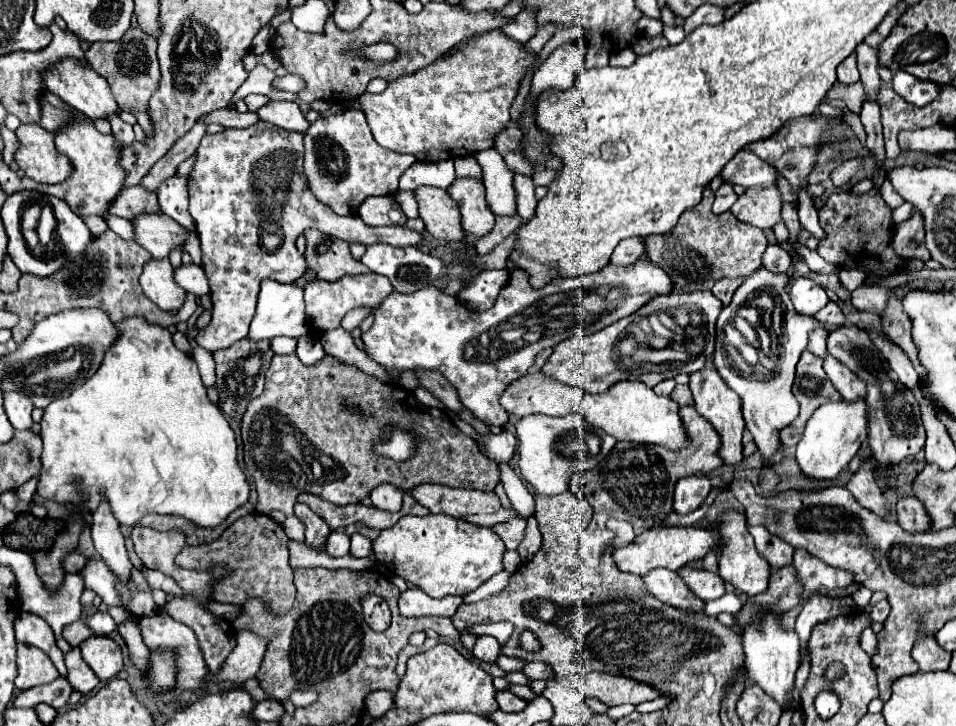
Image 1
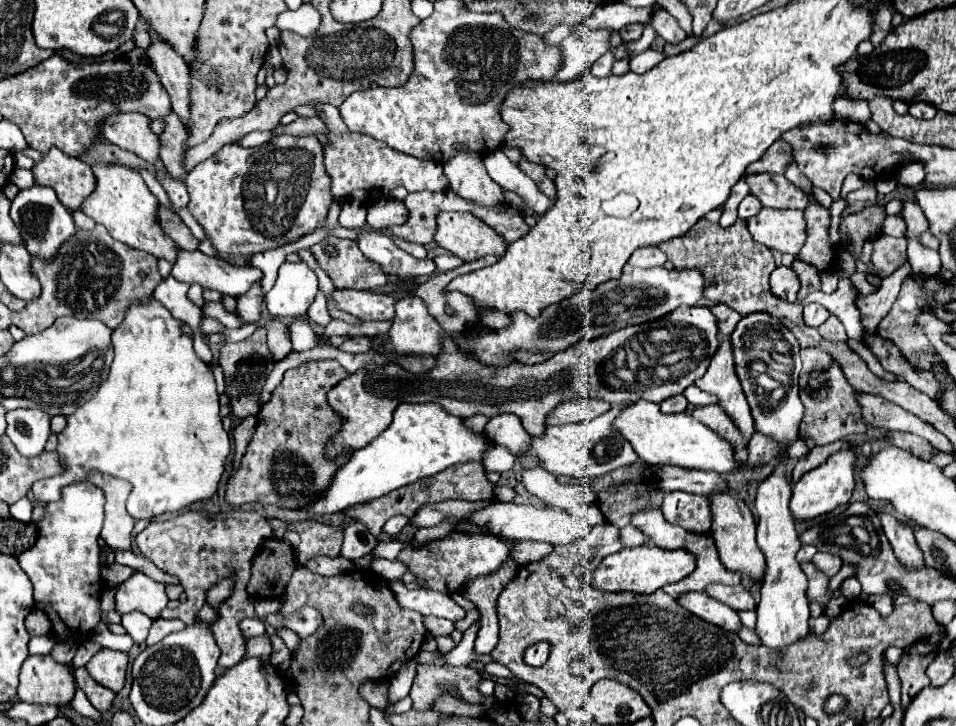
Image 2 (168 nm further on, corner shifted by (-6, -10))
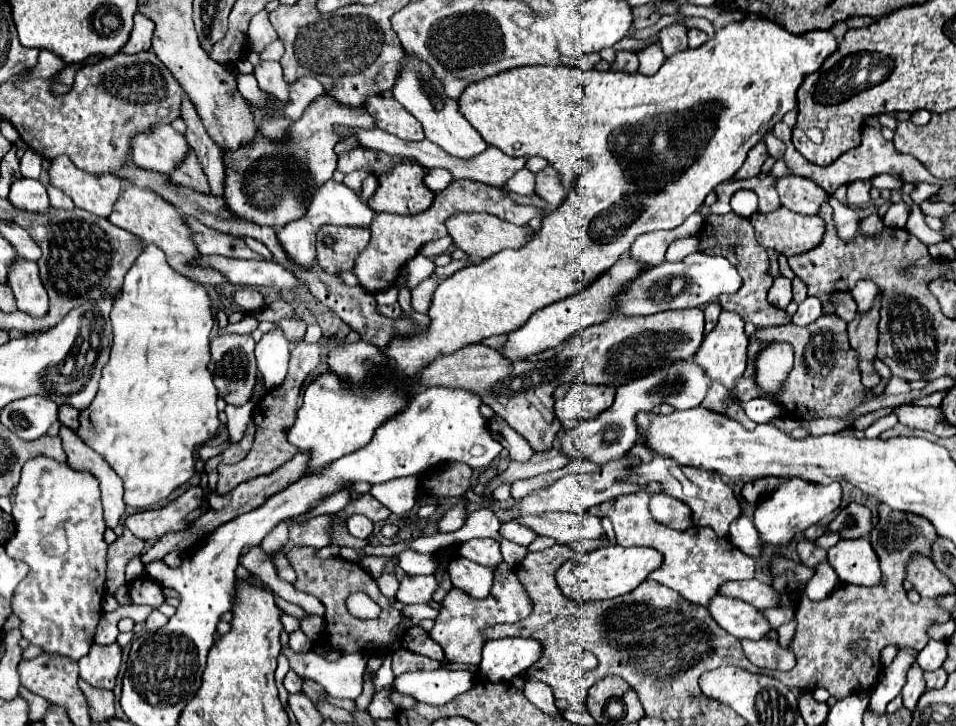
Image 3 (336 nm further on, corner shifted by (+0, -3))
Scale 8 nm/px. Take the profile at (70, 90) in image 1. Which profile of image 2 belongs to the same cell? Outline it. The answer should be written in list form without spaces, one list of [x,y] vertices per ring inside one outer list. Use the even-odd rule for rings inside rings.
[[[116,112],[98,124],[98,130],[108,142],[130,150],[142,160],[154,164],[160,158],[158,136],[152,134],[148,124],[150,120],[138,112]]]

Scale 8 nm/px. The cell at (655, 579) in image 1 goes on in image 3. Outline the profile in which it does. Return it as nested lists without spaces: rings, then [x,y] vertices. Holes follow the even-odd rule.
[[[716,595],[708,605],[708,611],[724,631],[728,631],[738,639],[758,641],[772,631],[762,611],[740,599]]]

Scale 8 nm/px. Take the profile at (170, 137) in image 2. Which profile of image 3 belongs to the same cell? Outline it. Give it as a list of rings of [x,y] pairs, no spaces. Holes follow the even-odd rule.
[[[192,149],[188,151],[188,157],[184,159],[184,163],[172,173],[170,181],[176,183],[176,185],[198,189],[200,193],[210,193],[208,179],[204,175],[204,171],[200,169],[200,163],[198,163],[198,159],[196,159],[196,155],[194,155]]]

